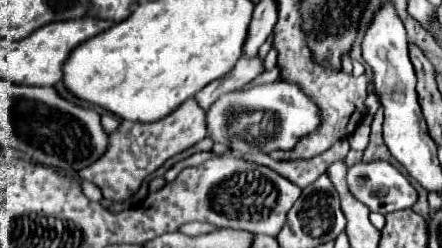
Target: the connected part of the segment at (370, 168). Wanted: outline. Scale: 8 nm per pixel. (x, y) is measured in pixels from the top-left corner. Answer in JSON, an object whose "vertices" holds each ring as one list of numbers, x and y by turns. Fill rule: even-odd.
{"vertices":[[359,161,347,169,347,187,351,195,369,207,369,211,377,211,381,215,409,209,417,201,417,191,407,181,405,175,401,175,391,163,387,161]]}

